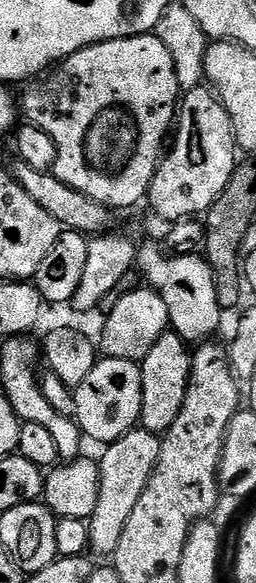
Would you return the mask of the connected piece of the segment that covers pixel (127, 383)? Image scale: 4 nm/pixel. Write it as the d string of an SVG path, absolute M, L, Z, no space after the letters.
M107 356L99 359L96 366L88 373L88 378L80 382L80 386L74 389L74 401L76 402L76 414L73 419L78 421L83 437L87 441L95 440L99 446L113 444L124 434L128 434L135 428L142 418L142 370L133 360L121 360Z

